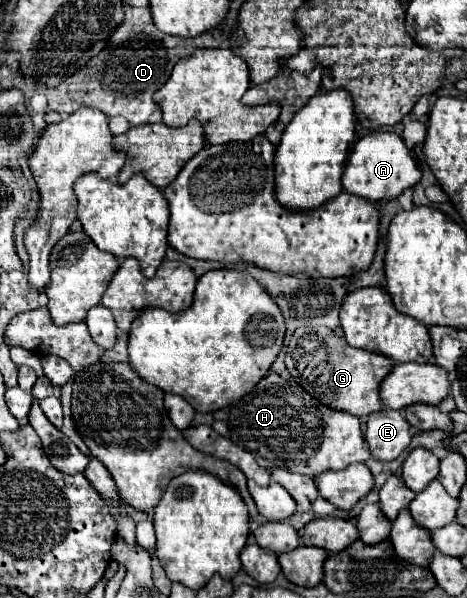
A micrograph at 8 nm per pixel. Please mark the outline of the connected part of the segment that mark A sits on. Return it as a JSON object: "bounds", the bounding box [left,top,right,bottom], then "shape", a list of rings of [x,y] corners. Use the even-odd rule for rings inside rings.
{"bounds":[343,131,421,201],"shape":[[[375,131],[359,139],[349,155],[343,173],[343,189],[369,201],[383,201],[399,197],[407,187],[417,185],[421,171],[417,169],[414,152],[405,145],[401,135],[393,131]]]}

